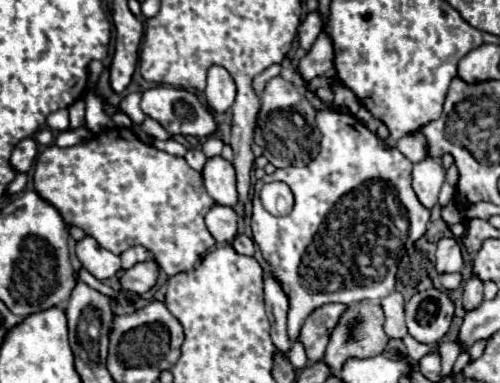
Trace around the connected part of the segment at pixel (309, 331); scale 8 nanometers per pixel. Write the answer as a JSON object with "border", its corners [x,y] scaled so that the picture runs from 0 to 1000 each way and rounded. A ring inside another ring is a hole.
{"border":[[[652,794],[628,809],[612,830],[600,862],[600,893],[608,898],[612,930],[620,945],[644,940],[648,914],[656,903],[660,862],[668,862],[668,851],[676,846],[676,830],[684,830],[688,815],[692,815],[688,794]]]}

